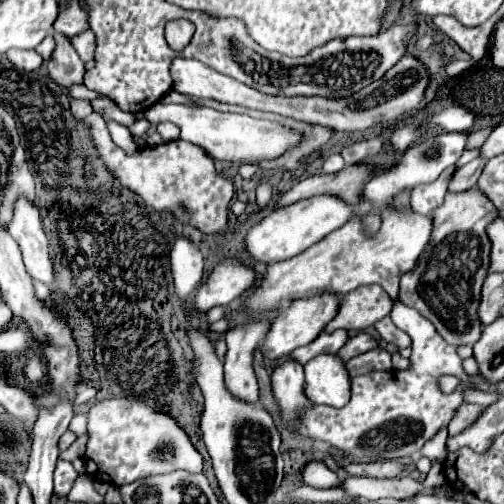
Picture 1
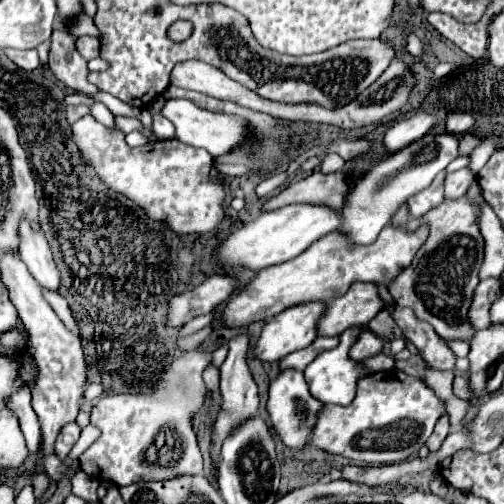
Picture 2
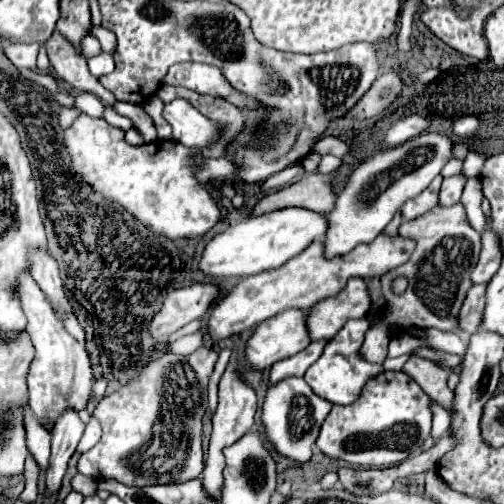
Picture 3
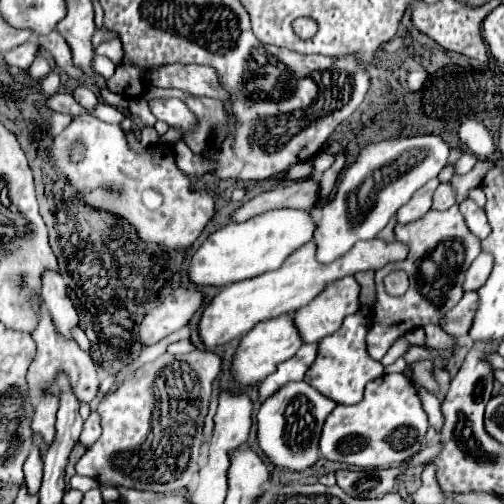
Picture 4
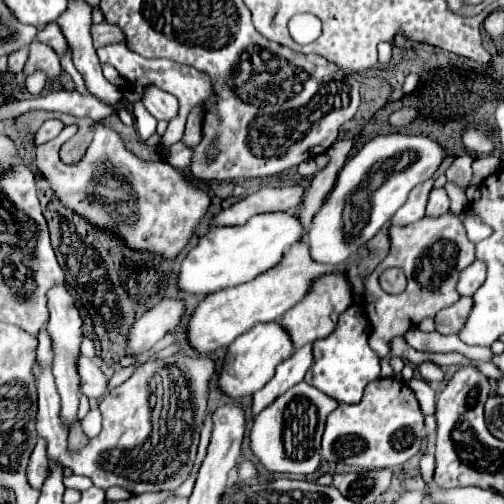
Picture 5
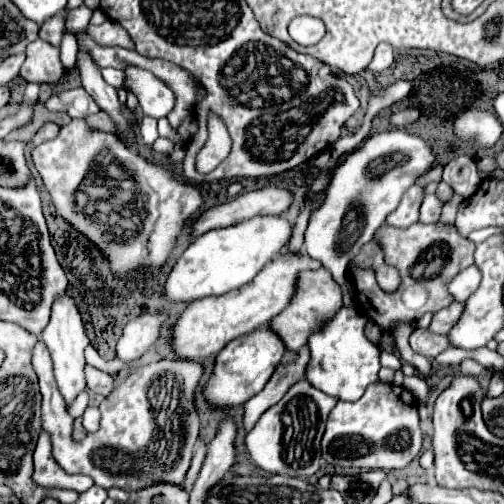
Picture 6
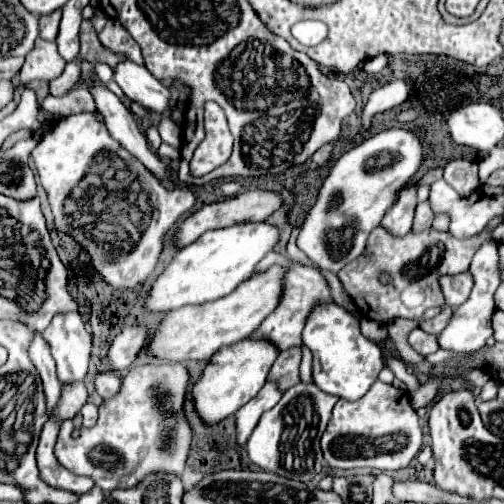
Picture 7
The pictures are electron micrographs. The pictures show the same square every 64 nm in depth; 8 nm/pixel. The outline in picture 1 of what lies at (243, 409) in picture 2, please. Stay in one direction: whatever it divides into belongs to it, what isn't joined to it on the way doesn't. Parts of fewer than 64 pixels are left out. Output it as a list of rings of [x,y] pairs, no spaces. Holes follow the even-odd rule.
[[[256,318],[234,326],[224,336],[228,344],[228,352],[224,356],[226,386],[234,396],[248,402],[258,402],[258,380],[252,362],[254,352],[264,344],[270,324],[272,322],[266,318]]]

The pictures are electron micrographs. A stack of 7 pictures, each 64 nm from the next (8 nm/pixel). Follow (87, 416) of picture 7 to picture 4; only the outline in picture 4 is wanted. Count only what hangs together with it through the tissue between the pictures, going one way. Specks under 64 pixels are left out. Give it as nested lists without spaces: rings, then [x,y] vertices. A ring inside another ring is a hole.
[[[92,412],[88,416],[88,420],[84,422],[84,430],[82,430],[82,436],[80,436],[80,444],[84,448],[90,448],[98,438],[100,438],[100,416],[98,416],[98,412]]]

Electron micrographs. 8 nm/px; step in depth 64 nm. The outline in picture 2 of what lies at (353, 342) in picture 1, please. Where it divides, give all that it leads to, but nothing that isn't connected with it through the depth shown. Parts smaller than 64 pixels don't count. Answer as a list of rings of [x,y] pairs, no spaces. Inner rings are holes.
[[[364,330],[358,336],[358,340],[354,342],[354,346],[350,348],[350,358],[360,362],[360,360],[364,360],[368,356],[378,354],[380,350],[382,350],[382,338],[376,336],[371,330]]]

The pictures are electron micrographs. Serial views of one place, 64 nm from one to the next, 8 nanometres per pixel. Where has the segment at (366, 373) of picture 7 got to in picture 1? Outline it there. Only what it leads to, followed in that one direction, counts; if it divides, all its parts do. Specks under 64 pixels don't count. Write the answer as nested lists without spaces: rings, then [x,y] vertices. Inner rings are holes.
[[[334,354],[312,358],[306,366],[304,394],[312,404],[346,406],[350,400],[350,378],[344,362]]]

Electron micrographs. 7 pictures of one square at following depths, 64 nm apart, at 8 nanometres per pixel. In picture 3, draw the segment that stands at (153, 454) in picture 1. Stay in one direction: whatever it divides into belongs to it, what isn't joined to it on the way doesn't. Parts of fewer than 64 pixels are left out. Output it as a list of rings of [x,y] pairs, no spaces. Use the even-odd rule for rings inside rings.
[[[198,348],[196,352],[192,352],[190,356],[174,356],[168,354],[162,360],[150,362],[142,374],[140,380],[130,380],[130,384],[126,384],[124,388],[120,388],[118,392],[104,396],[98,402],[93,416],[99,421],[104,434],[100,438],[100,442],[88,450],[88,454],[82,454],[78,460],[78,472],[92,476],[96,480],[118,480],[126,486],[152,486],[152,484],[170,484],[170,482],[184,482],[190,478],[196,478],[202,470],[204,470],[204,462],[202,462],[202,450],[200,450],[200,442],[202,442],[202,416],[206,412],[206,386],[208,386],[208,378],[214,370],[218,354],[214,350],[208,348]],[[188,362],[190,368],[196,374],[196,380],[200,382],[200,390],[204,392],[204,398],[200,402],[198,408],[194,408],[194,412],[190,416],[186,416],[186,428],[188,428],[188,454],[182,462],[180,468],[172,470],[172,472],[156,472],[156,470],[144,470],[140,466],[140,450],[148,446],[150,442],[150,434],[152,428],[158,420],[164,418],[162,414],[162,406],[166,404],[166,376],[172,372],[174,364],[184,364]]]

